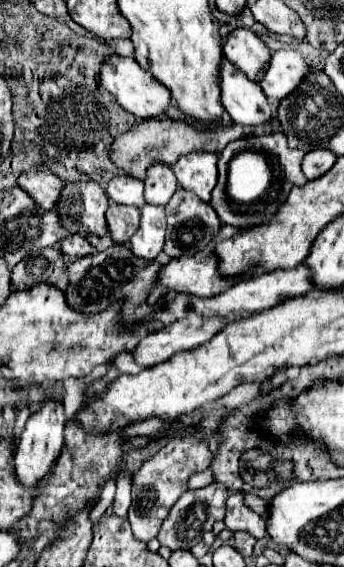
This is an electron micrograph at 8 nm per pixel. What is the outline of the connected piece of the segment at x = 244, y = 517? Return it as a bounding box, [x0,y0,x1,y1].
[225,492,267,538]

